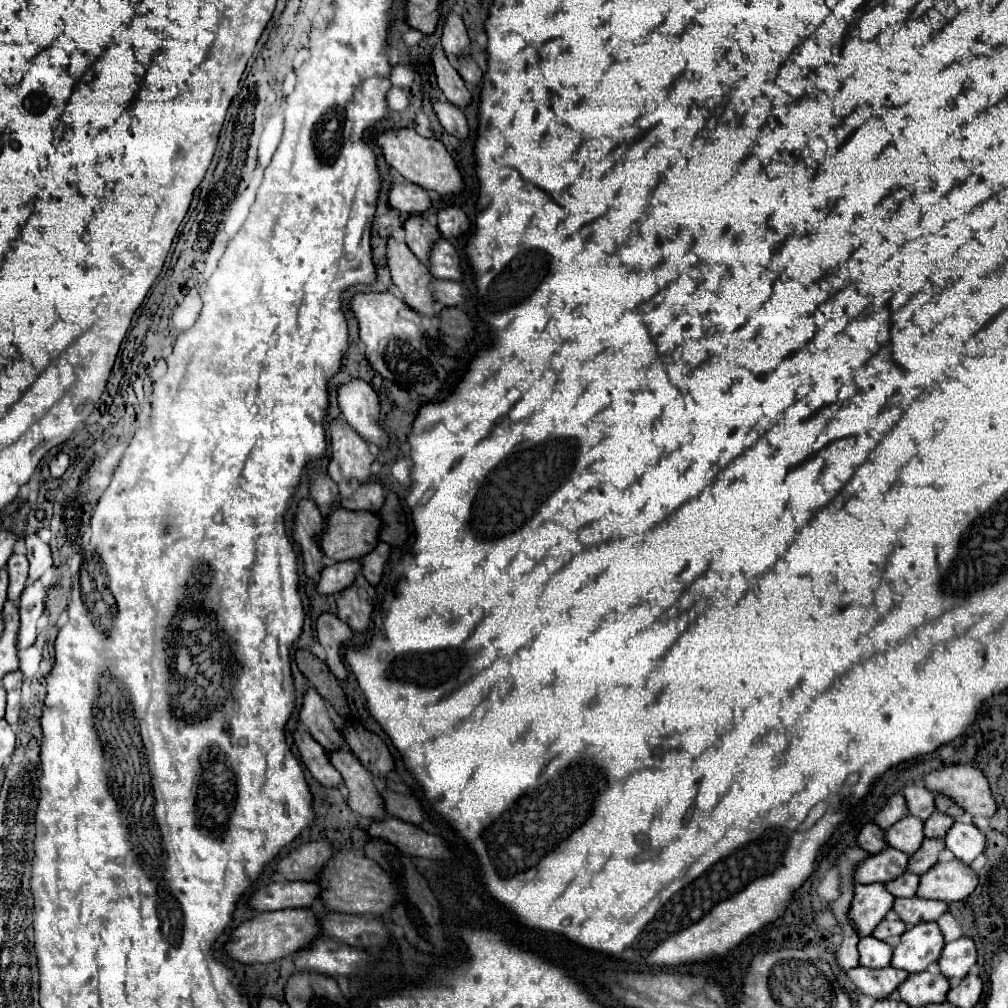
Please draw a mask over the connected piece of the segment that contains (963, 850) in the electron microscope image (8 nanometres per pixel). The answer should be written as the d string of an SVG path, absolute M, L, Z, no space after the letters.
M956 821L952 829L946 833L944 841L946 841L946 847L960 861L972 863L984 851L984 835L972 823L966 825Z

